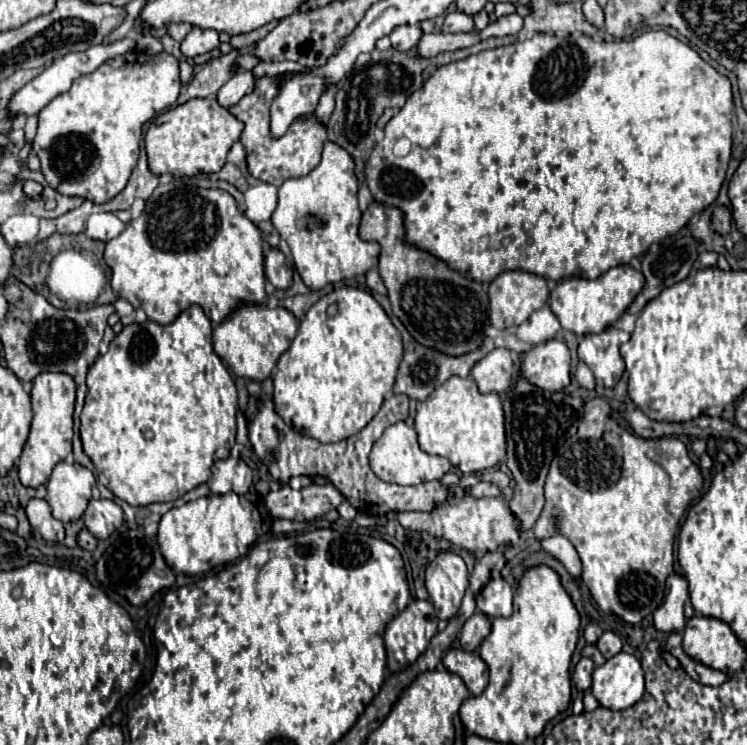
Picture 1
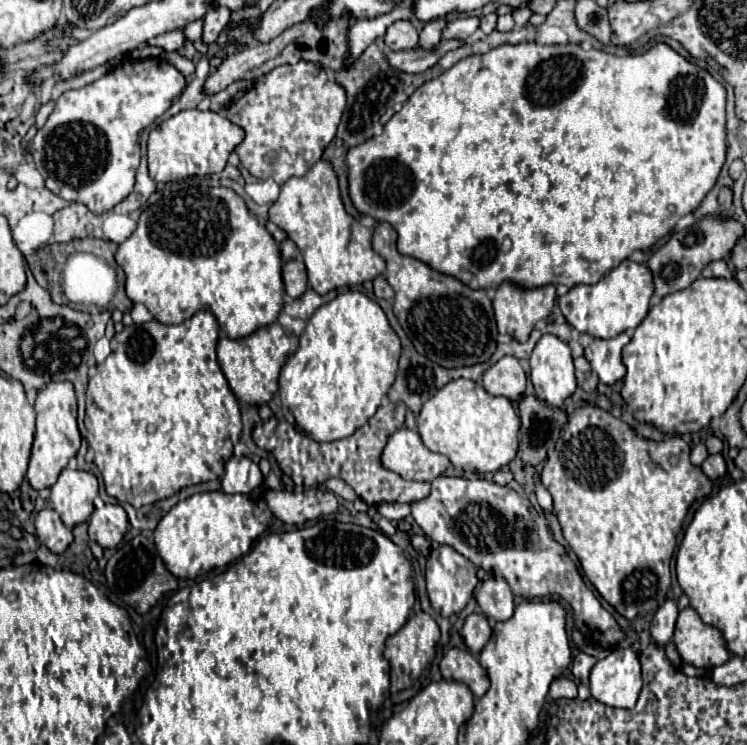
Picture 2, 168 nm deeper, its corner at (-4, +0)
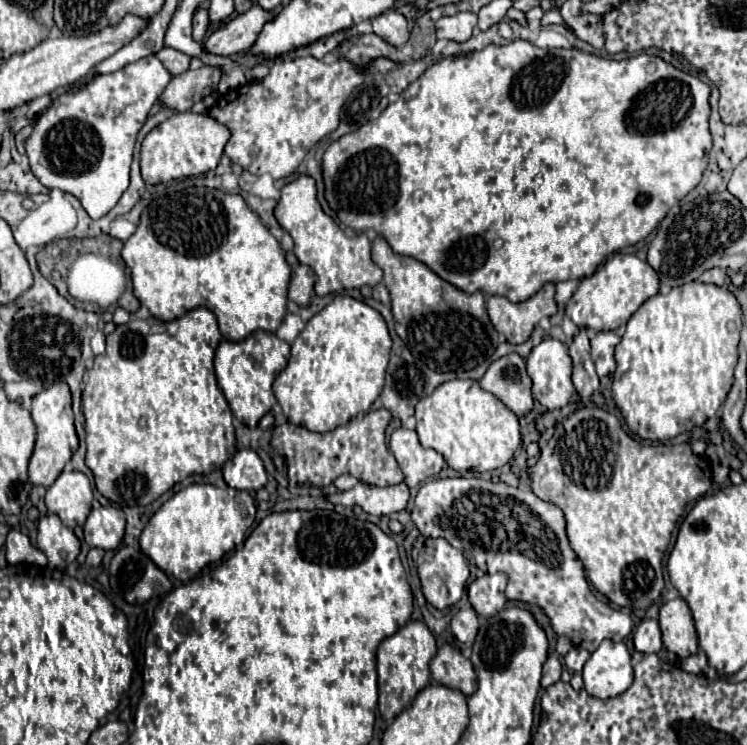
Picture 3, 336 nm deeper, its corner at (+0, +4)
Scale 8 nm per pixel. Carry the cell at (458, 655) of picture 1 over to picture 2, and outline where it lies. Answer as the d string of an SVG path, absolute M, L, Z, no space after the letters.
M449 649L441 663L441 675L445 679L455 679L465 683L475 697L483 697L485 691L489 689L489 675L487 671L481 667L481 663L475 659L475 655L471 655L469 651L463 649Z

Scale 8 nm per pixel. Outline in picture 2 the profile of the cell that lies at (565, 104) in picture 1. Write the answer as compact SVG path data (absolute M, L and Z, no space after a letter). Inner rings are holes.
M545 22L540 25L541 37L533 42L517 43L517 45L501 45L501 47L495 47L491 49L489 53L485 55L471 55L471 57L465 57L461 59L459 63L455 63L451 69L447 69L445 73L441 73L439 77L423 83L411 97L409 101L403 105L403 109L399 113L395 113L389 123L383 127L383 133L379 137L373 137L369 141L365 141L363 145L357 145L353 149L349 149L347 153L347 165L349 165L349 195L351 195L351 201L353 205L363 213L363 215L371 215L373 219L377 221L387 221L391 223L397 233L399 233L399 239L397 239L397 247L403 255L409 255L409 257L415 257L423 263L427 263L429 267L433 267L435 271L439 273L445 273L445 275L451 275L451 277L457 277L461 283L465 283L467 287L471 289L497 289L503 281L511 281L515 285L521 285L521 287L541 287L541 285L567 285L567 287L573 287L573 285L579 285L579 283L587 283L587 285L593 285L597 283L603 275L607 275L613 267L617 267L617 263L629 259L633 255L633 251L639 251L639 249L649 249L653 247L659 239L663 239L677 223L679 217L687 215L687 213L693 213L701 201L705 199L705 195L713 189L713 185L717 183L719 179L719 173L721 173L721 167L725 163L725 155L727 155L727 129L725 129L725 103L727 103L727 89L717 81L713 79L713 75L693 63L689 63L685 57L681 57L675 49L671 49L667 43L657 43L655 47L651 47L649 51L645 53L635 53L635 55L611 55L604 49L597 49L593 47L591 43L571 43L569 41L569 35L561 29L561 27L555 27L555 25L545 25ZM540 44L540 45L539 45ZM669 207L675 207L675 213L669 213Z

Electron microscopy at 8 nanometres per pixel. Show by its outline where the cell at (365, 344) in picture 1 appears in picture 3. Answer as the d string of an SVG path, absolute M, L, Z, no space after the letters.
M337 295L323 311L309 319L291 345L287 367L273 383L275 397L289 423L325 433L369 411L383 389L389 351L391 337L381 313L363 301Z

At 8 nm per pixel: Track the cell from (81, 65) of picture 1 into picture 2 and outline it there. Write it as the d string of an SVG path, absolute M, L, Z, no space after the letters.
M171 31L171 33L159 35L157 39L151 39L151 41L145 43L145 45L157 45L157 47L161 47L161 49L165 49L165 51L177 51L177 49L183 45L183 41L185 41L185 37L183 37L181 31Z

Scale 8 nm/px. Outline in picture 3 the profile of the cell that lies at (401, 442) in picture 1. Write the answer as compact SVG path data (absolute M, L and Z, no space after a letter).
M395 429L389 437L389 449L395 455L403 475L405 475L405 483L409 487L415 487L417 483L437 475L443 465L445 459L441 453L433 451L433 449L425 449L415 431L409 429Z

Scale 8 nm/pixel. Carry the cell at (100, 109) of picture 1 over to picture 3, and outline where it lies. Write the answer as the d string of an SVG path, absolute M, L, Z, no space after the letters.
M149 55L131 65L125 65L115 73L95 77L87 87L75 93L57 95L49 111L33 123L33 133L25 143L35 177L47 189L61 189L75 195L91 219L105 217L129 187L129 167L133 159L135 137L169 81L171 73L155 55Z

